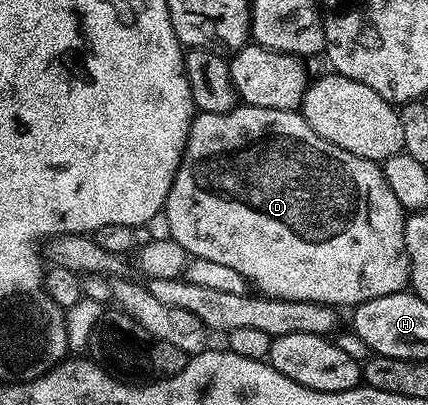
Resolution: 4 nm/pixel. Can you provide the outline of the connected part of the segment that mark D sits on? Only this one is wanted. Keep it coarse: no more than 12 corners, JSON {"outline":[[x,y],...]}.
{"outline":[[298,111],[199,112],[171,239],[278,300],[411,278],[376,161]]}

